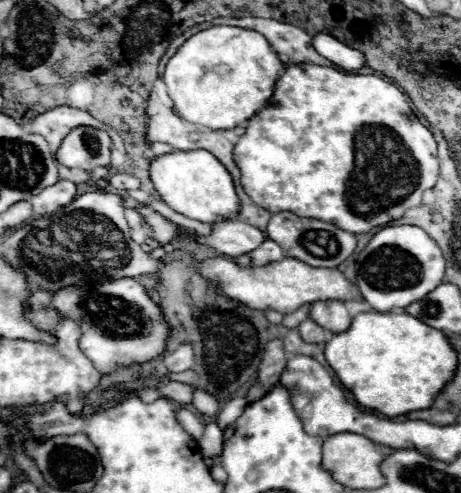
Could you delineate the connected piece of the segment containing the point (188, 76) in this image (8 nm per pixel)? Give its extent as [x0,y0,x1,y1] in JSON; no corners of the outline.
[164,26,284,130]

